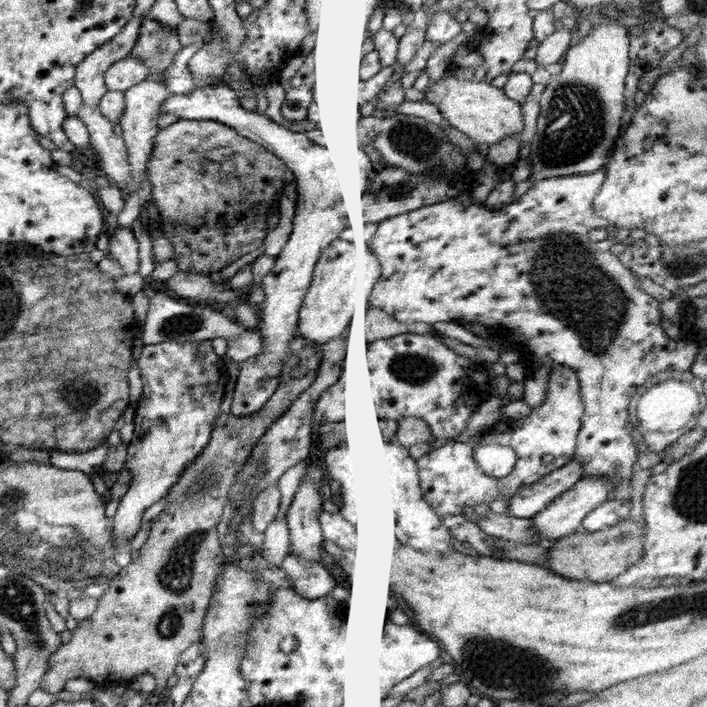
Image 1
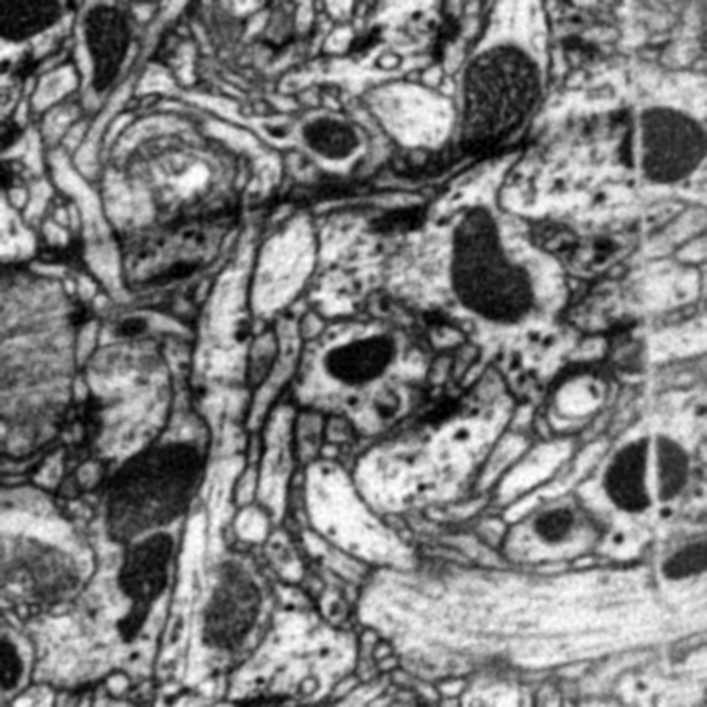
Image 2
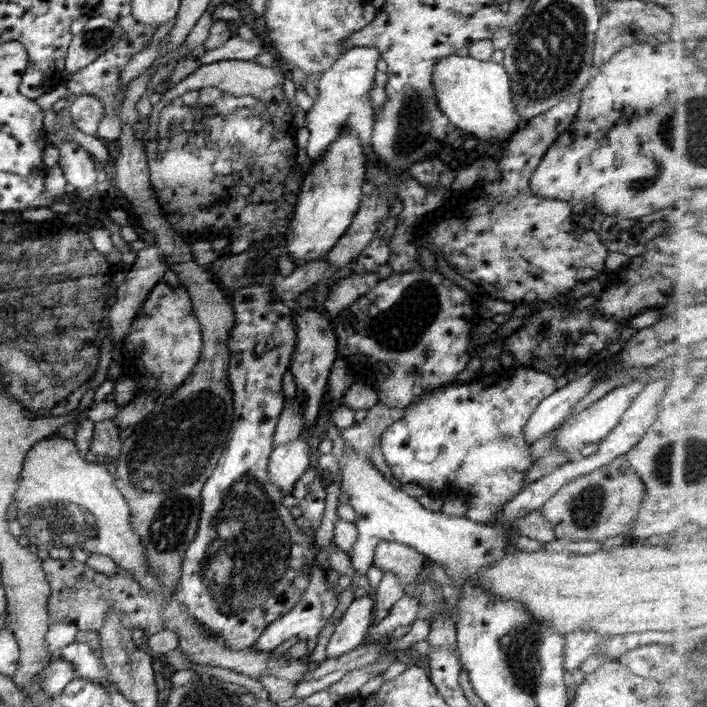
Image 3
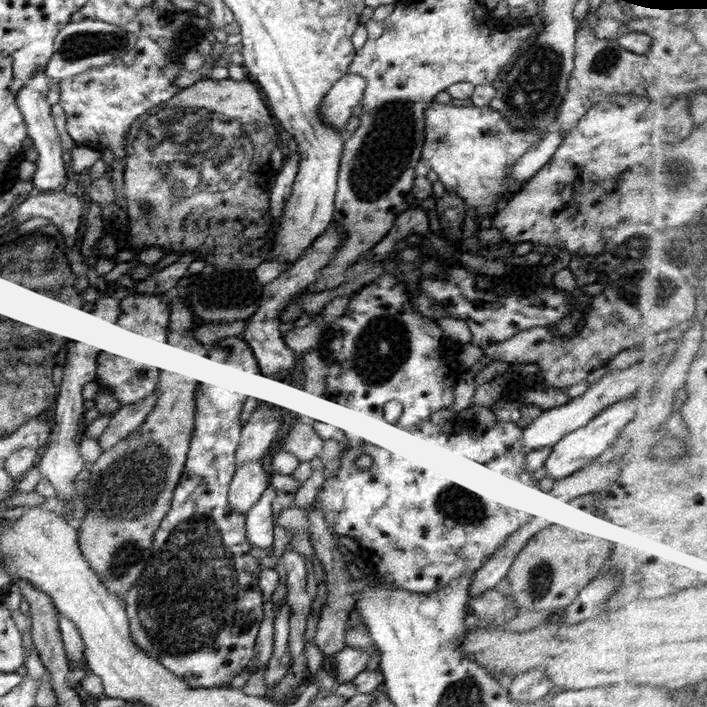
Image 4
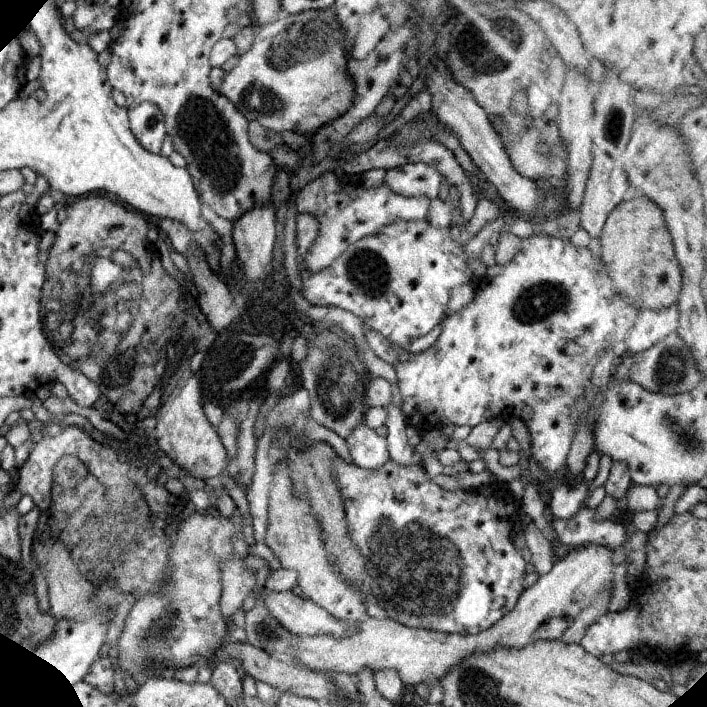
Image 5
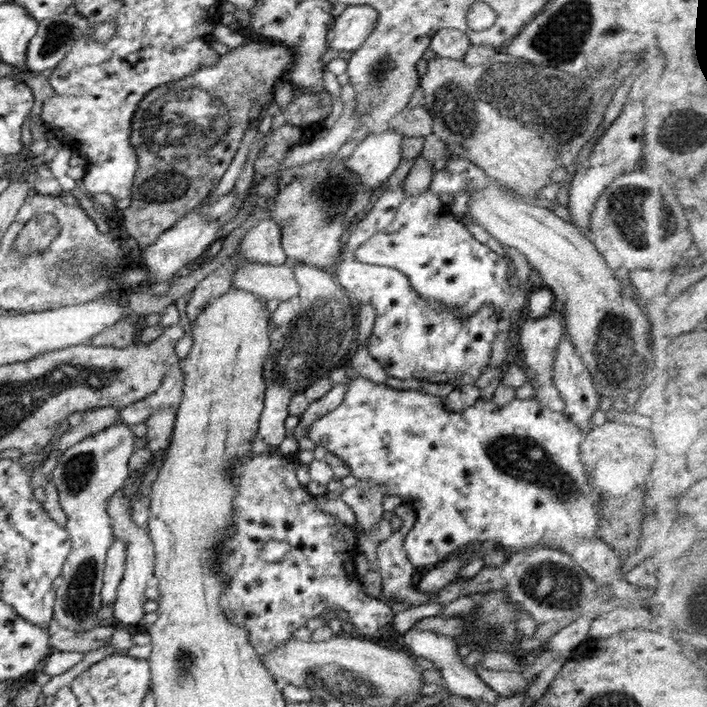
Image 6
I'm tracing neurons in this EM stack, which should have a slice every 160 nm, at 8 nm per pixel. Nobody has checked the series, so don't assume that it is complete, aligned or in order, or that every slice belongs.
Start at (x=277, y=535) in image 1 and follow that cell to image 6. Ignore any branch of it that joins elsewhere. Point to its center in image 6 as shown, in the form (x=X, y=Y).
(x=272, y=429)

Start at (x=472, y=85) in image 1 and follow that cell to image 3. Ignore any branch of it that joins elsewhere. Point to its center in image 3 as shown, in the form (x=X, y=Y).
(x=476, y=96)

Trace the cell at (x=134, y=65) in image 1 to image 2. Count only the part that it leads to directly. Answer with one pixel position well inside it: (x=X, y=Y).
(x=55, y=87)

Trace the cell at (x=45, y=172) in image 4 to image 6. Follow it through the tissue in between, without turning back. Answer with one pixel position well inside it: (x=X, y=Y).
(x=8, y=28)

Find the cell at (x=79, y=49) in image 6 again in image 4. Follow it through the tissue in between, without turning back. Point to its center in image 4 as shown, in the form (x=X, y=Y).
(x=100, y=106)

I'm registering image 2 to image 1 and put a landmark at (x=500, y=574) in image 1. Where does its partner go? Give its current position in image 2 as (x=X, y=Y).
(x=432, y=567)

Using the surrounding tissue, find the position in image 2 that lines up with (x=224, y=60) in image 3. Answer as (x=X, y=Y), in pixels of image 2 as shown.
(x=179, y=101)

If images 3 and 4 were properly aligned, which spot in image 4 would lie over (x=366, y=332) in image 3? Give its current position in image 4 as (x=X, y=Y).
(x=330, y=366)

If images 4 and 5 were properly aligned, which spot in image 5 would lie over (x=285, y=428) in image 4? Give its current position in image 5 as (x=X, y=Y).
(x=356, y=388)

